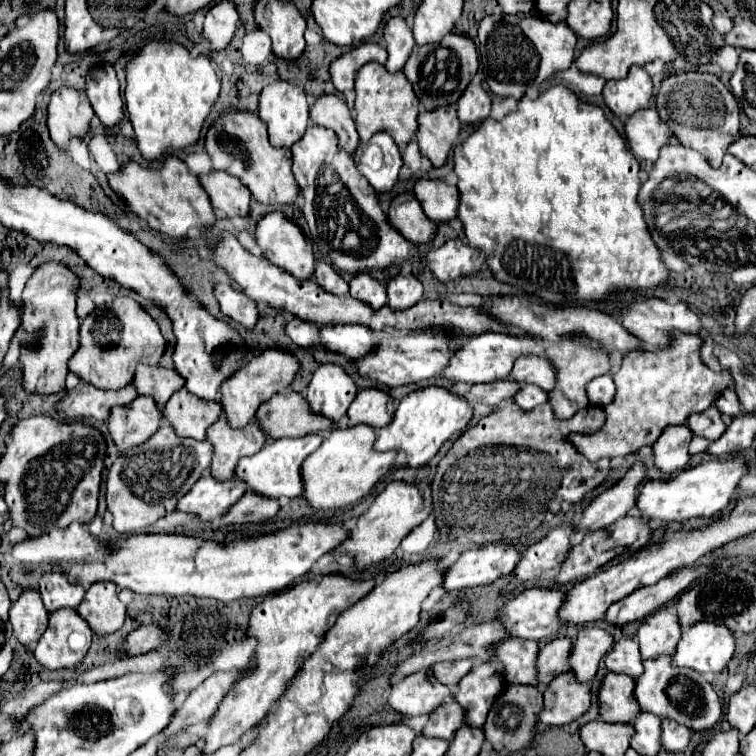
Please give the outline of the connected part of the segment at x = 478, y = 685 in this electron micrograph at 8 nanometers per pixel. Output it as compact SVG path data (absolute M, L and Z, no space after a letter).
M487 661L483 665L475 665L465 679L459 681L453 699L463 707L467 725L483 727L493 701L505 687L501 671L503 669L497 661Z

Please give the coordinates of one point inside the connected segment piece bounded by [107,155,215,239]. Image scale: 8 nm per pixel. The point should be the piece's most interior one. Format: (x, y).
(170, 198)

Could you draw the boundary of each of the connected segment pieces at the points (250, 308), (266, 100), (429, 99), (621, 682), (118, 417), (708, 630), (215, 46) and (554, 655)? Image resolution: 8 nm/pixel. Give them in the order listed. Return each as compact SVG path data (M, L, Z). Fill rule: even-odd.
M215 285L215 297L221 305L221 313L251 329L257 323L257 303L249 299L245 293L237 291L231 285Z
M275 81L269 83L259 95L259 117L265 121L269 131L269 141L275 147L291 147L297 139L303 137L309 121L309 105L305 99L305 91L291 81Z
M447 33L439 43L431 45L415 45L413 53L405 63L405 75L413 83L413 91L419 97L425 109L437 109L445 105L455 105L465 87L471 83L473 75L477 73L479 57L475 43L461 33Z
M607 673L597 691L599 717L607 723L631 723L641 711L633 695L635 681L629 675Z
M139 395L125 407L113 407L109 415L109 433L119 451L145 443L163 423L163 411L155 399Z
M699 621L683 629L671 663L675 667L689 667L699 673L719 673L735 651L733 633L709 621Z
M219 1L205 13L203 37L211 41L211 49L219 51L229 45L239 23L239 11L231 1Z
M559 637L545 645L541 645L537 655L537 675L539 675L539 691L547 689L547 683L559 673L567 671L567 657L571 651L571 639Z

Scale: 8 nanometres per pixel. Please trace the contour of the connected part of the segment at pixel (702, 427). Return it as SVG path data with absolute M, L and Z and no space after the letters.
M709 407L699 415L691 415L691 419L687 419L687 425L691 427L693 435L705 437L709 441L719 439L725 431L725 423L721 421L721 413L717 407Z

